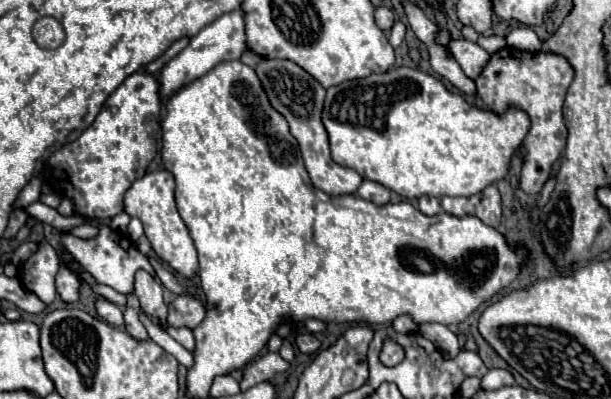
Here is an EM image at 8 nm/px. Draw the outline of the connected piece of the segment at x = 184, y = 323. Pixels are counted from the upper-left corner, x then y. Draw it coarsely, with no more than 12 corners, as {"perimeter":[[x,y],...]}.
{"perimeter":[[189,296],[167,306],[167,324],[193,330],[205,316],[205,306]]}

